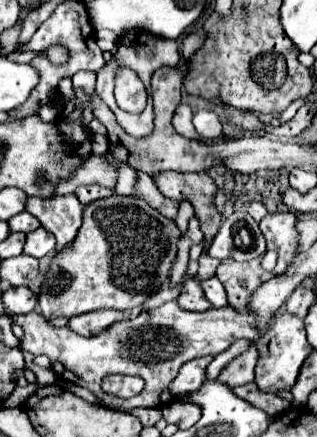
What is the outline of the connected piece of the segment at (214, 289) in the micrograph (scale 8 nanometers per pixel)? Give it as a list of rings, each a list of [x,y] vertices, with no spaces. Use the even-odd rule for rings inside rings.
[[[209,278],[209,280],[201,282],[201,286],[203,286],[203,292],[205,292],[207,300],[213,304],[213,308],[223,308],[223,306],[227,306],[225,288],[223,288],[223,284],[221,284],[217,278]]]

